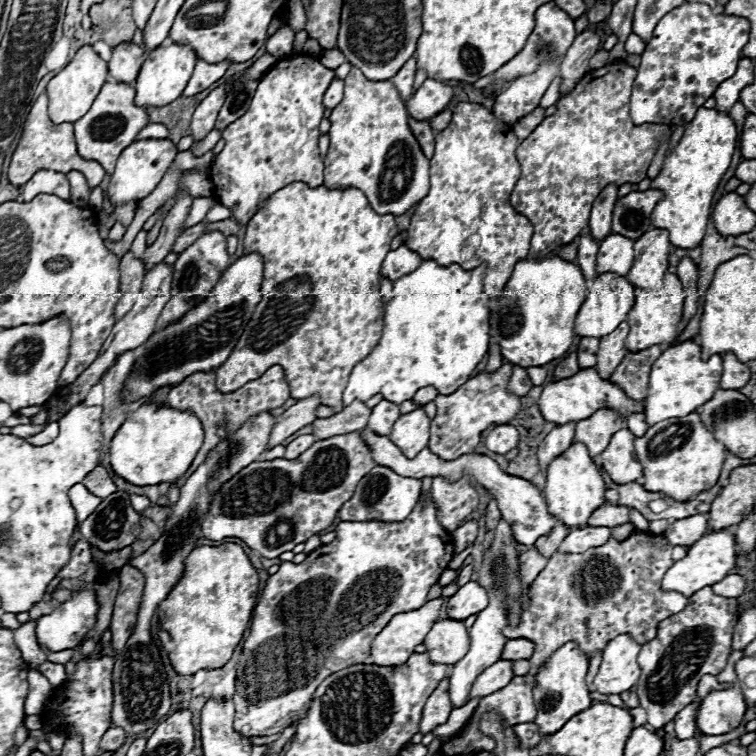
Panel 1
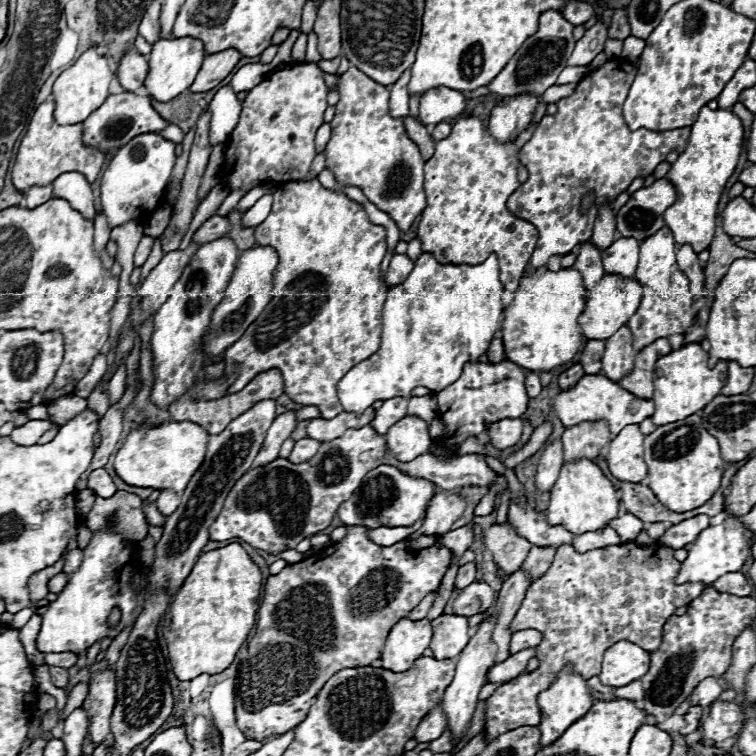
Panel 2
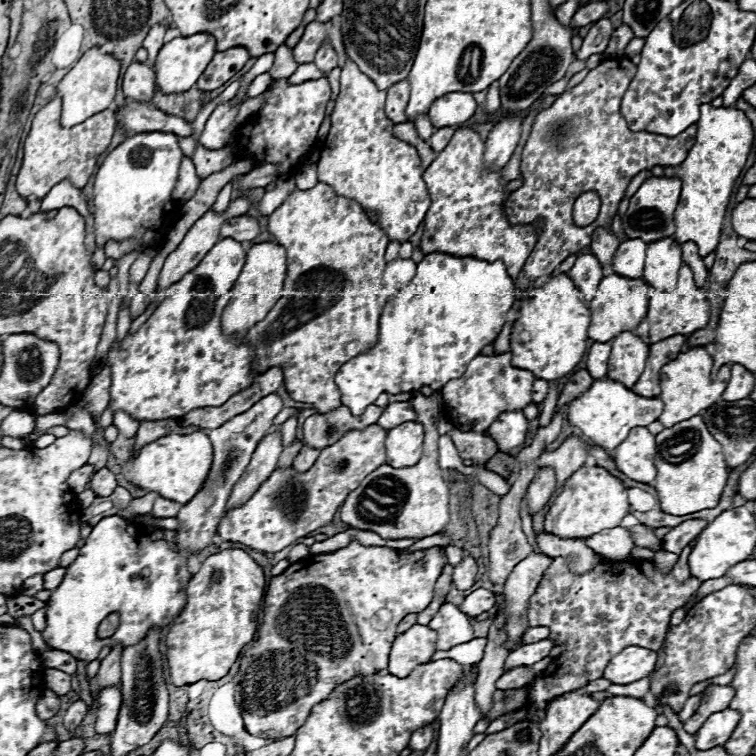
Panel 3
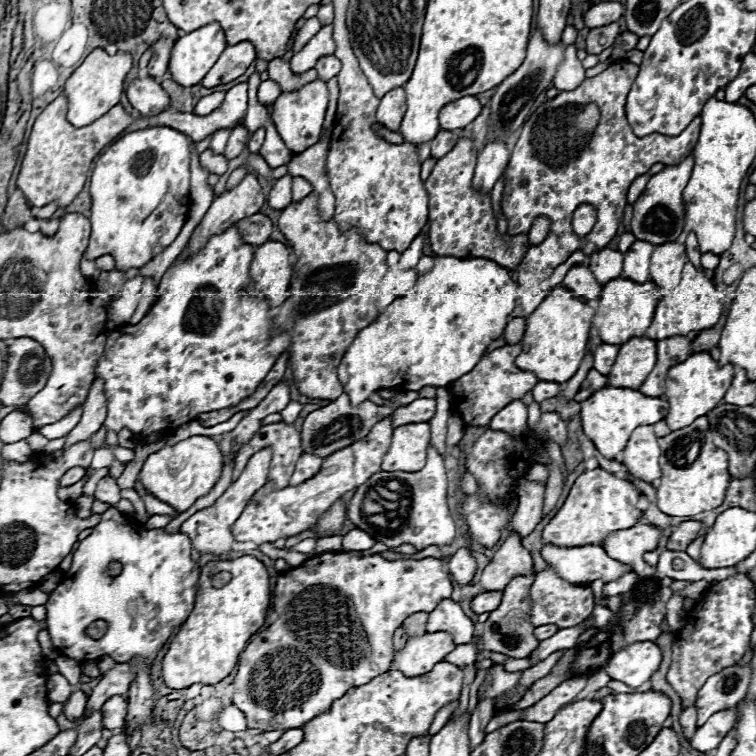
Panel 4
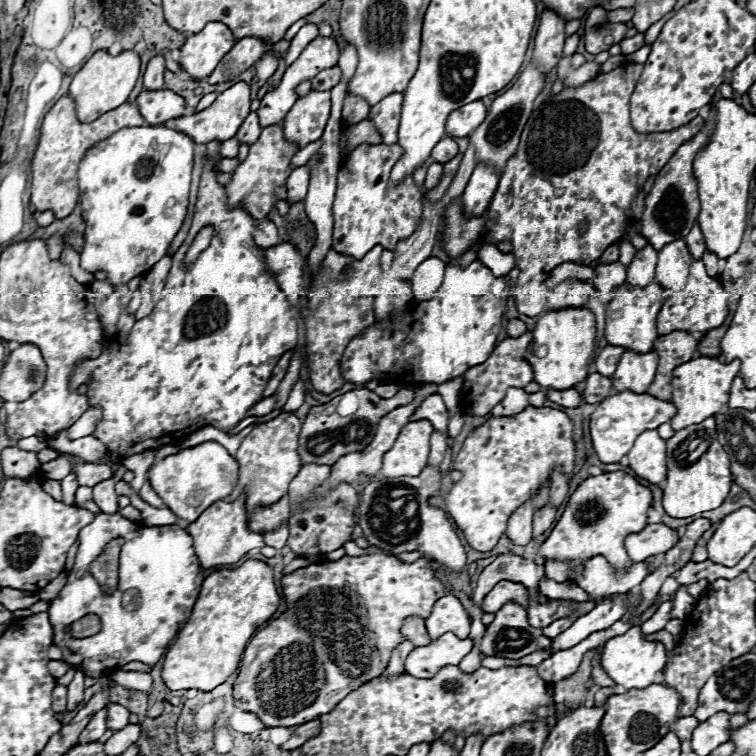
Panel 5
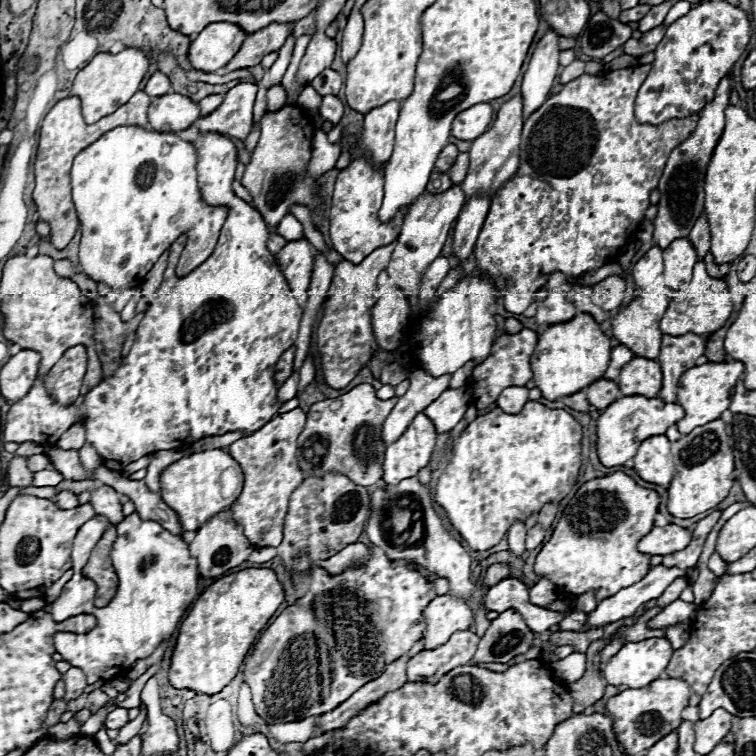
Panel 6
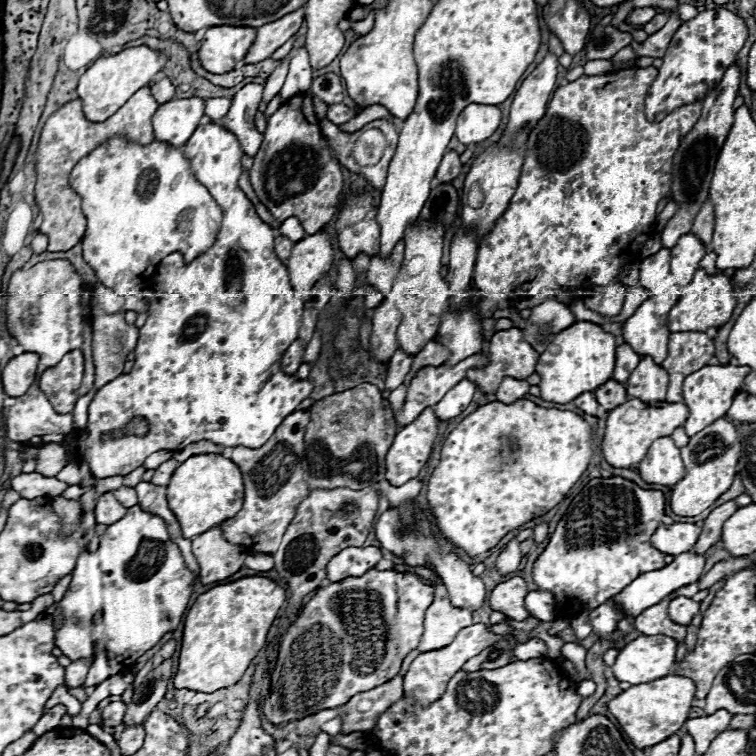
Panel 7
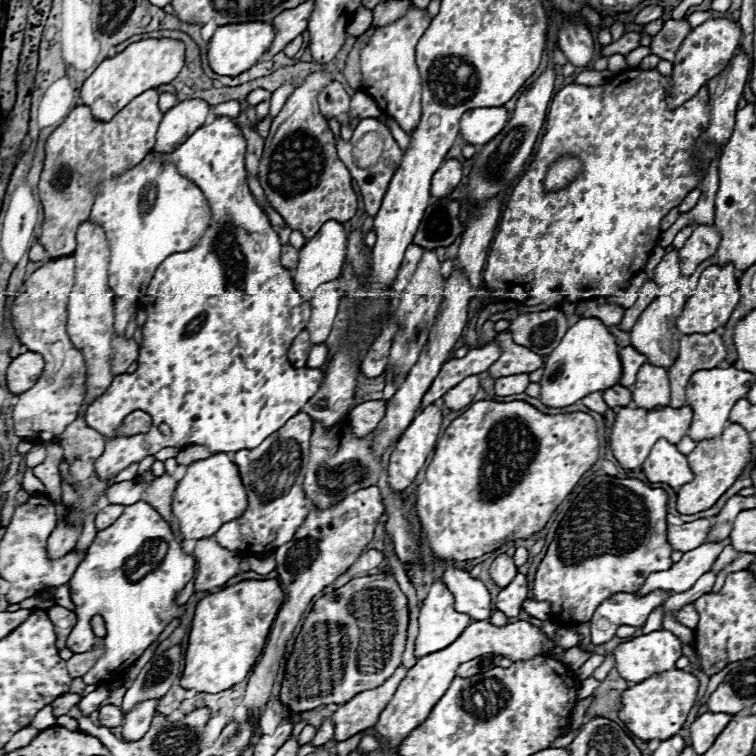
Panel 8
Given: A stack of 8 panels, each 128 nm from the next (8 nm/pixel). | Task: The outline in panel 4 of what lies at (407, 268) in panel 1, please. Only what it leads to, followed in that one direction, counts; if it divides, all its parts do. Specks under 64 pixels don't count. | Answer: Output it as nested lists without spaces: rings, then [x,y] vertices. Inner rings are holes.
[[[390,268],[388,274],[384,276],[382,284],[380,284],[380,298],[378,298],[378,306],[386,308],[388,304],[392,304],[396,298],[404,296],[408,290],[412,290],[412,286],[416,286],[416,270],[396,270]]]

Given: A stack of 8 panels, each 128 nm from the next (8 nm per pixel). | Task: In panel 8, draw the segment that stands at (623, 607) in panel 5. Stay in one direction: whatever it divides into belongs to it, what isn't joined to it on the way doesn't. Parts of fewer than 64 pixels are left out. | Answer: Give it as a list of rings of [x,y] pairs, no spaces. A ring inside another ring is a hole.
[[[726,538],[724,542],[704,542],[702,546],[684,552],[682,560],[676,562],[670,570],[650,574],[646,582],[640,586],[638,594],[648,594],[654,590],[672,590],[672,592],[690,590],[702,574],[710,572],[714,560],[728,544],[730,538]]]

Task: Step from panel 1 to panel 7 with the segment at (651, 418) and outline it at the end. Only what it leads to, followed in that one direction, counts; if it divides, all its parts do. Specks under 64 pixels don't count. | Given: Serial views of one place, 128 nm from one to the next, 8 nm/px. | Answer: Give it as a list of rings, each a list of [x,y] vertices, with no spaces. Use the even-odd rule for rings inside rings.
[[[720,364],[720,366],[704,366],[696,372],[692,372],[690,376],[686,376],[684,380],[684,402],[690,410],[690,416],[684,424],[684,430],[688,436],[698,434],[700,430],[704,430],[704,426],[710,426],[712,422],[716,422],[718,418],[726,416],[734,396],[738,394],[738,390],[742,388],[744,378],[750,374],[752,370],[748,366],[732,366],[732,364]]]

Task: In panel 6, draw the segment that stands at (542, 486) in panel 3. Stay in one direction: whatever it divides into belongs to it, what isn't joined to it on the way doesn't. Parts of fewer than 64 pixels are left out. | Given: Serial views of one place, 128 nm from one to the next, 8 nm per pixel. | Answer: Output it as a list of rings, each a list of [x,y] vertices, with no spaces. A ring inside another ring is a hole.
[[[514,522],[508,530],[508,546],[512,556],[522,556],[524,554],[524,540],[526,540],[526,528],[524,522]]]

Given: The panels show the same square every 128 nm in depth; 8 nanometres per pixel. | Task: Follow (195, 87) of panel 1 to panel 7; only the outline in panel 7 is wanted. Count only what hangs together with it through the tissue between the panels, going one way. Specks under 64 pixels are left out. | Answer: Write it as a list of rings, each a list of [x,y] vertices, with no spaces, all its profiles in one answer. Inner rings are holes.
[[[300,8],[292,14],[286,14],[284,18],[276,20],[276,22],[260,26],[256,30],[256,40],[254,40],[252,48],[248,50],[244,62],[256,64],[256,62],[268,60],[288,38],[292,38],[298,32],[302,22],[304,22],[304,8]]]

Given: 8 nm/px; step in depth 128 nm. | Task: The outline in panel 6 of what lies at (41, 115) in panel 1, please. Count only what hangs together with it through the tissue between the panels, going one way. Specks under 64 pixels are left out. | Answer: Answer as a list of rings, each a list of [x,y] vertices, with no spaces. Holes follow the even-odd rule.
[[[138,90],[124,106],[120,106],[116,112],[100,118],[94,124],[86,124],[82,114],[80,114],[80,98],[68,96],[64,100],[58,100],[48,116],[42,122],[40,128],[40,144],[38,144],[38,154],[34,162],[34,174],[36,174],[36,188],[34,188],[34,204],[38,208],[38,214],[44,222],[50,224],[50,242],[62,250],[66,244],[74,238],[80,220],[72,202],[72,188],[70,188],[70,168],[74,156],[96,142],[102,134],[116,126],[146,126],[148,124],[148,106],[150,106],[150,96],[144,90]]]

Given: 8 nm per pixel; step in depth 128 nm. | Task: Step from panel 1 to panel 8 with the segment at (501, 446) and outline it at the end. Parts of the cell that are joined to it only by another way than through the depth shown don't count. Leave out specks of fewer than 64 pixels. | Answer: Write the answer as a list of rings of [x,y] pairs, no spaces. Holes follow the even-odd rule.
[[[516,374],[516,376],[504,376],[496,378],[496,396],[512,396],[522,394],[526,386],[530,384],[528,374]]]

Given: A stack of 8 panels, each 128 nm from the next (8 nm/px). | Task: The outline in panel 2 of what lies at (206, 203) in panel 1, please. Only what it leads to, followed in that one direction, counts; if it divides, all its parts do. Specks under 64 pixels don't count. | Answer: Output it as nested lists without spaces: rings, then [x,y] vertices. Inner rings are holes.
[[[232,190],[232,192],[230,192],[230,196],[222,202],[222,206],[218,208],[218,212],[216,212],[216,214],[218,214],[218,216],[226,216],[226,214],[228,214],[228,212],[230,212],[238,202],[240,202],[240,198],[242,198],[244,194],[246,194],[244,190]]]

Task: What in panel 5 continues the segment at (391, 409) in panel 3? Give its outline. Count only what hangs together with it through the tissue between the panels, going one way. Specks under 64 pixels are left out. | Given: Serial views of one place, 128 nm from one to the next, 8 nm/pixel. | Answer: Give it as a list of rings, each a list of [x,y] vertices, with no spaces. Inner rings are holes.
[[[434,394],[434,396],[428,396],[420,408],[412,414],[412,418],[428,418],[434,426],[436,432],[442,432],[448,436],[448,422],[450,422],[450,412],[442,400],[440,394]]]

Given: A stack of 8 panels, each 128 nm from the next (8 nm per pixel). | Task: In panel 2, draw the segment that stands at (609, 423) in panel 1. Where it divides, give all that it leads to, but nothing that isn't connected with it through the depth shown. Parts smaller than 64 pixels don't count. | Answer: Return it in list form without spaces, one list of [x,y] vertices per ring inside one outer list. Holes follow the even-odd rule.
[[[582,422],[578,426],[566,428],[561,436],[563,461],[576,462],[580,458],[592,460],[610,440],[612,438],[606,422]]]

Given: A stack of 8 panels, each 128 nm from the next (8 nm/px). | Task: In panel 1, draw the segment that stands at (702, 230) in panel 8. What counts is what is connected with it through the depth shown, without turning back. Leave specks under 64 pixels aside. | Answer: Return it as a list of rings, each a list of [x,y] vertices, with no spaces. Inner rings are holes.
[[[656,228],[646,232],[634,242],[634,264],[628,272],[628,282],[640,290],[660,290],[664,286],[664,274],[668,272],[670,256],[668,230]]]

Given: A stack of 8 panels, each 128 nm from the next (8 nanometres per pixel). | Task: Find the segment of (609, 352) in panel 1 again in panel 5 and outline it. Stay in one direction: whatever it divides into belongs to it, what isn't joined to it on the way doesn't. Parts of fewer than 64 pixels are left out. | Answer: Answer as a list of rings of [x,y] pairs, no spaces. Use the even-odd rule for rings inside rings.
[[[626,350],[610,380],[618,392],[632,390],[636,394],[646,394],[648,386],[652,384],[652,378],[656,376],[656,366],[658,366],[656,352],[636,354]]]

